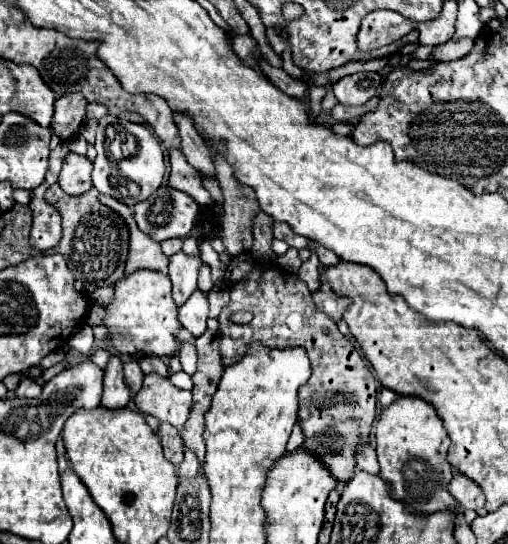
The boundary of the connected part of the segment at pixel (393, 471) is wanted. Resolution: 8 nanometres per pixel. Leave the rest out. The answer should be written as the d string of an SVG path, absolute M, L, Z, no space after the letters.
M399 396L391 406L381 410L375 438L381 478L389 482L393 498L403 500L407 510L429 514L443 508L457 508L457 500L447 490L453 476L453 468L447 462L451 440L441 418L427 400L419 396Z

